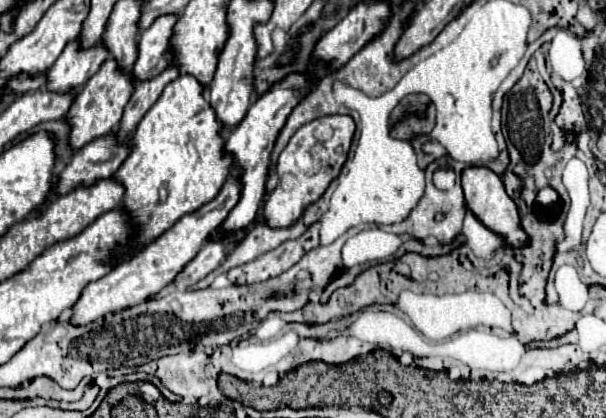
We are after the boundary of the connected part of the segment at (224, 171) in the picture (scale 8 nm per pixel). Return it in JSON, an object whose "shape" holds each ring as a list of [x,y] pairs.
{"shape":[[[180,74],[170,82],[138,124],[130,140],[130,156],[114,172],[114,178],[126,188],[122,206],[132,214],[138,228],[136,248],[150,244],[184,214],[210,202],[230,176],[230,158],[222,154],[224,126],[206,94],[206,86],[190,74]]]}

